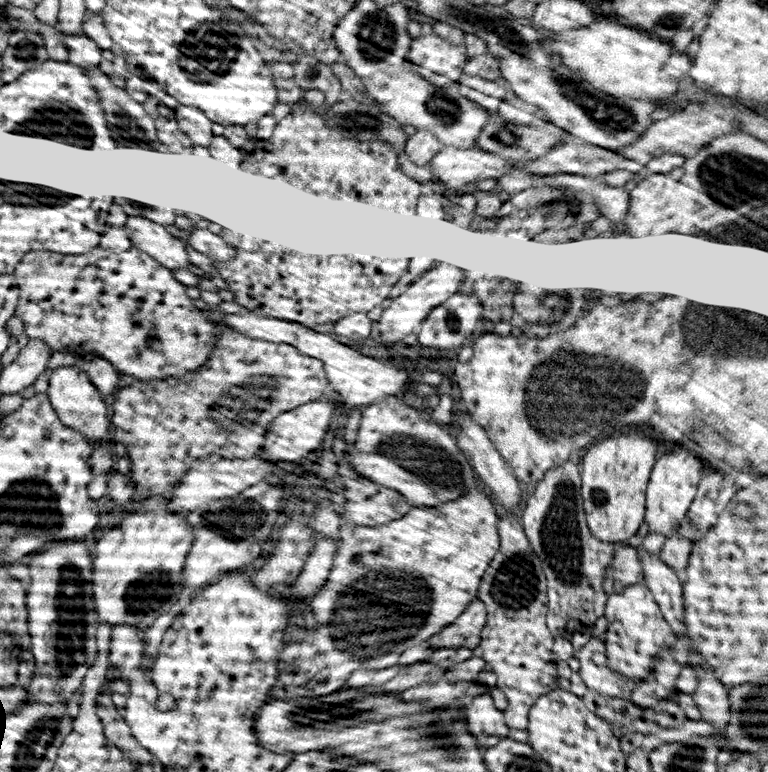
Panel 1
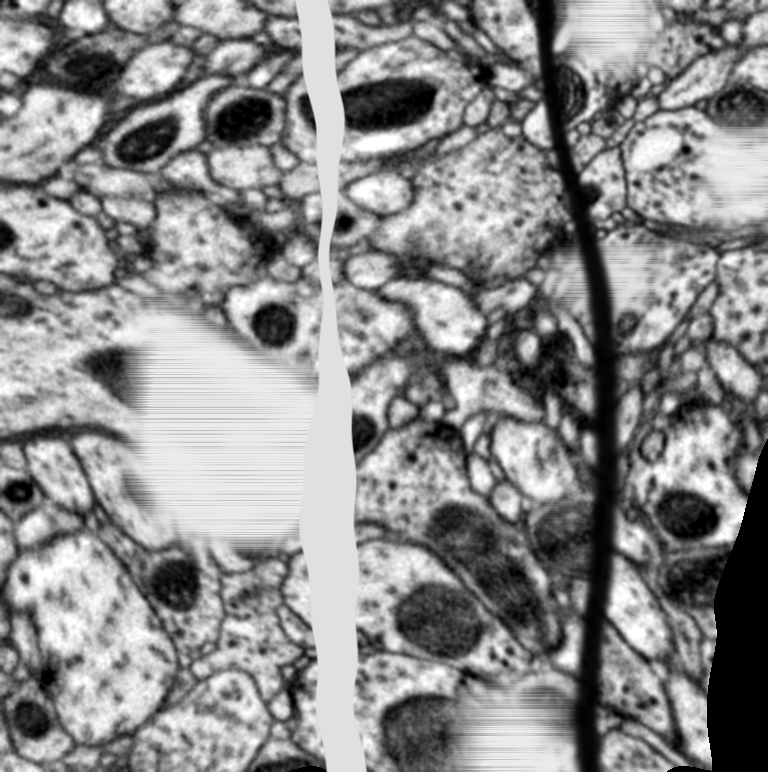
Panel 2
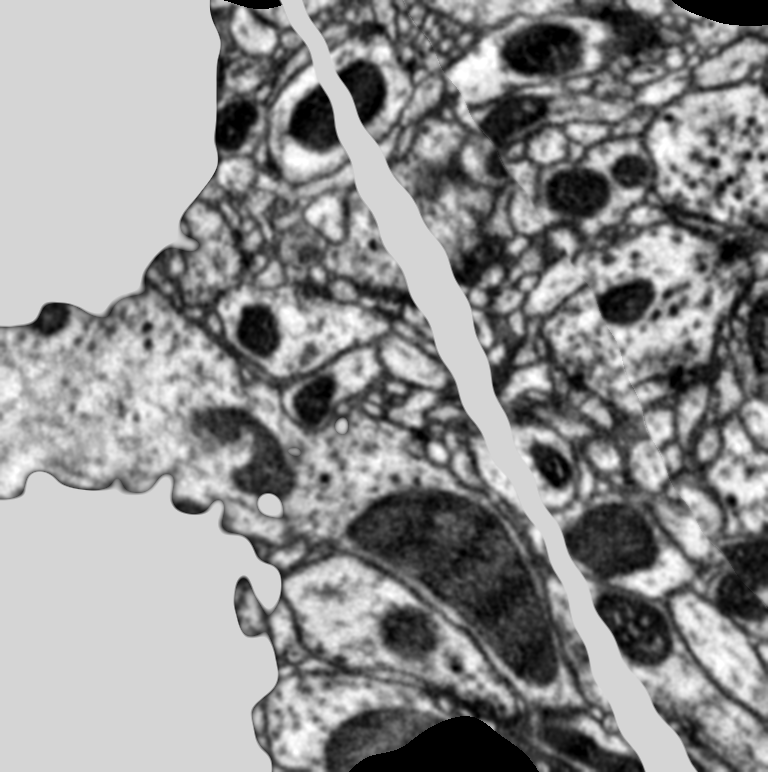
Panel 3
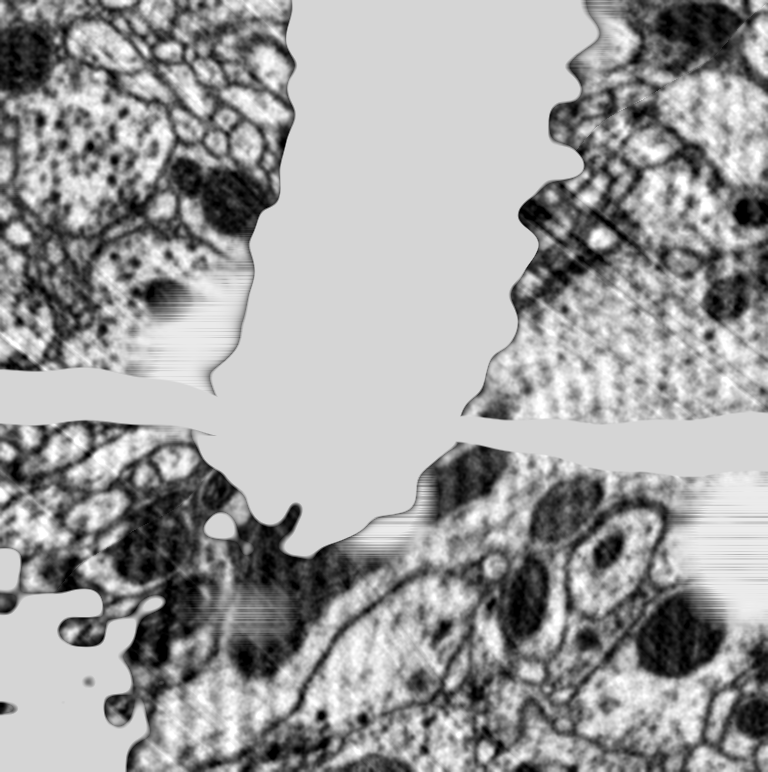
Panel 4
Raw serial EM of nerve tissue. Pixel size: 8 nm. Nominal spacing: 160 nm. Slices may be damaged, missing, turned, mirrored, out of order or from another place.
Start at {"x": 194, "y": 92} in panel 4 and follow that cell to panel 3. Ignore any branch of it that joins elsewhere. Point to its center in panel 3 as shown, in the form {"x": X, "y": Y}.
{"x": 652, "y": 97}

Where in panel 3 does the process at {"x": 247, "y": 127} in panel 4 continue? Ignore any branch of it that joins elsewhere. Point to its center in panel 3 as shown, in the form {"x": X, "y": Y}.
{"x": 548, "y": 147}

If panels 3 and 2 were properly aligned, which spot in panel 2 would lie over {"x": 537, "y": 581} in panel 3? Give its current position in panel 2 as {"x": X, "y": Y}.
{"x": 550, "y": 576}

